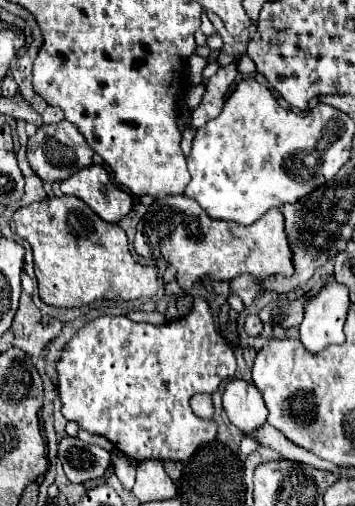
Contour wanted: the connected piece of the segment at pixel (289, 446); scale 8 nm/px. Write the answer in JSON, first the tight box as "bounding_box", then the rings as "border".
{"bounding_box":[252,424,336,470],"border":[[[264,424],[262,430],[258,430],[256,434],[252,434],[252,438],[260,440],[262,446],[268,446],[268,448],[280,452],[284,458],[288,458],[292,462],[300,462],[300,464],[306,464],[306,466],[312,466],[312,468],[318,468],[318,470],[336,470],[334,464],[324,462],[318,456],[312,456],[310,452],[306,452],[304,448],[292,444],[288,438],[284,438],[282,432],[278,432],[270,424]]]}

